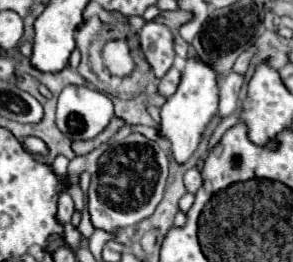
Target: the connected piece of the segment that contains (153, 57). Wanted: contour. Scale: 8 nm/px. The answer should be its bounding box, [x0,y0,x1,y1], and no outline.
[139,22,175,78]

